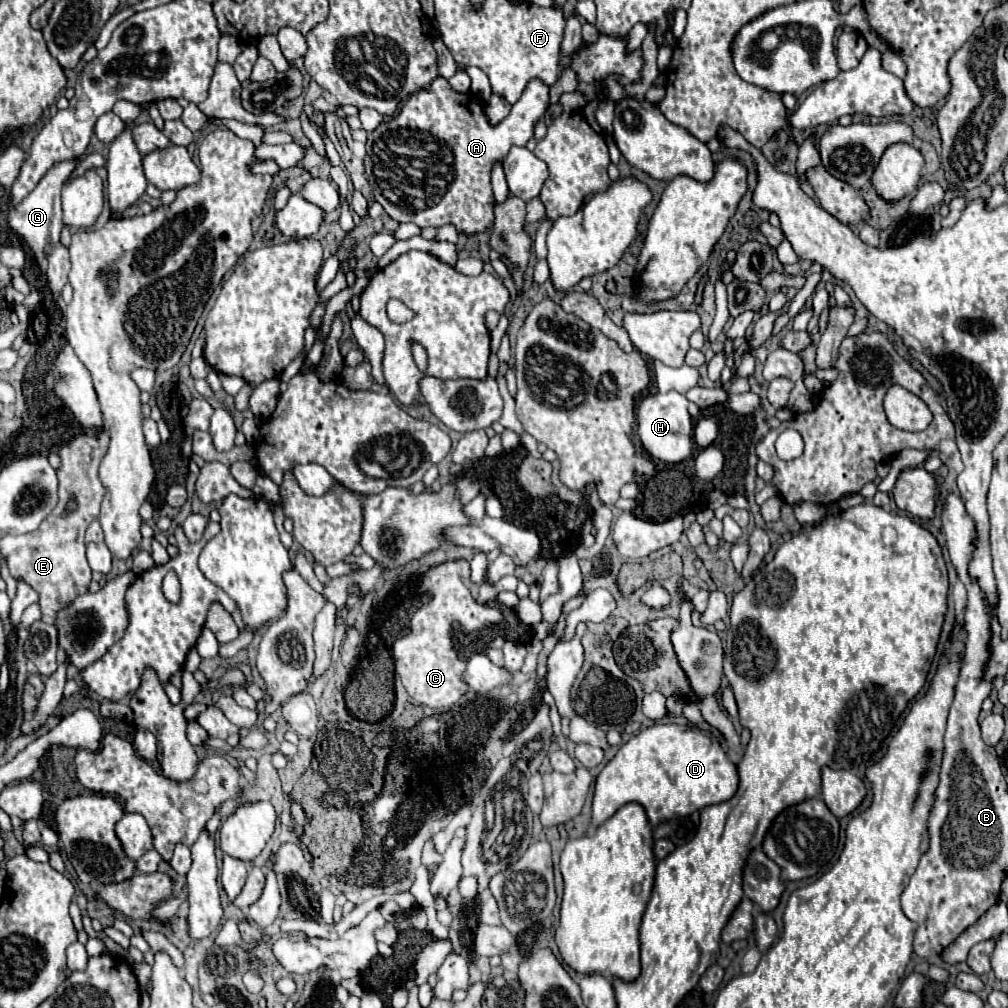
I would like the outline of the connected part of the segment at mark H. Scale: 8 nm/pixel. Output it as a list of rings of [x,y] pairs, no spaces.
[[[678,391],[654,393],[644,397],[636,409],[638,435],[644,449],[664,463],[684,461],[692,453],[692,417],[688,413],[688,399]]]

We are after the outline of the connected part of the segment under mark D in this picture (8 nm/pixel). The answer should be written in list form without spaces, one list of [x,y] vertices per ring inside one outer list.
[[[656,723],[634,735],[630,741],[620,745],[614,759],[600,771],[596,777],[594,801],[592,801],[592,823],[600,825],[610,815],[614,815],[622,805],[636,801],[646,809],[650,823],[656,827],[662,821],[690,815],[706,805],[728,801],[738,789],[738,771],[736,765],[730,761],[728,753],[724,751],[718,739],[712,739],[708,731],[698,727],[682,727],[676,723]]]

